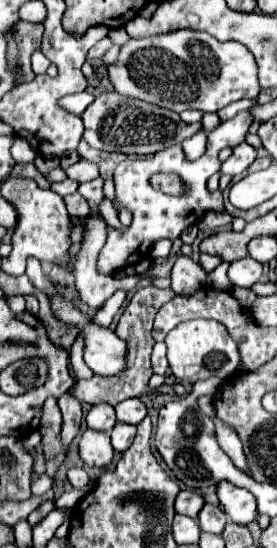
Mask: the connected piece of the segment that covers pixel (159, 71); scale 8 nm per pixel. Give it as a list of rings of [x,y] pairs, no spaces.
[[[188,29],[130,39],[122,45],[118,61],[108,65],[108,79],[116,93],[176,113],[186,109],[216,113],[232,101],[260,95],[254,55],[242,43],[222,43],[204,31]]]

